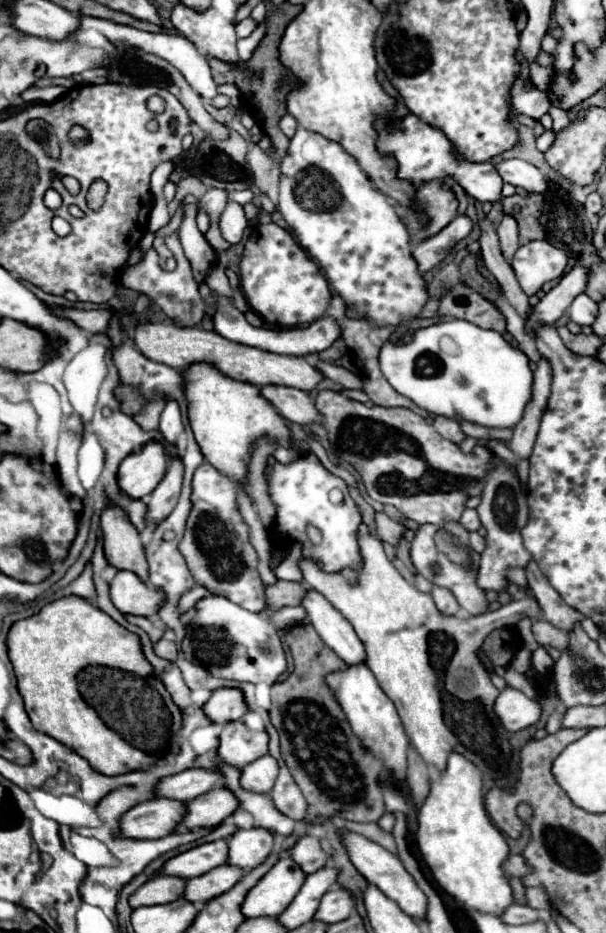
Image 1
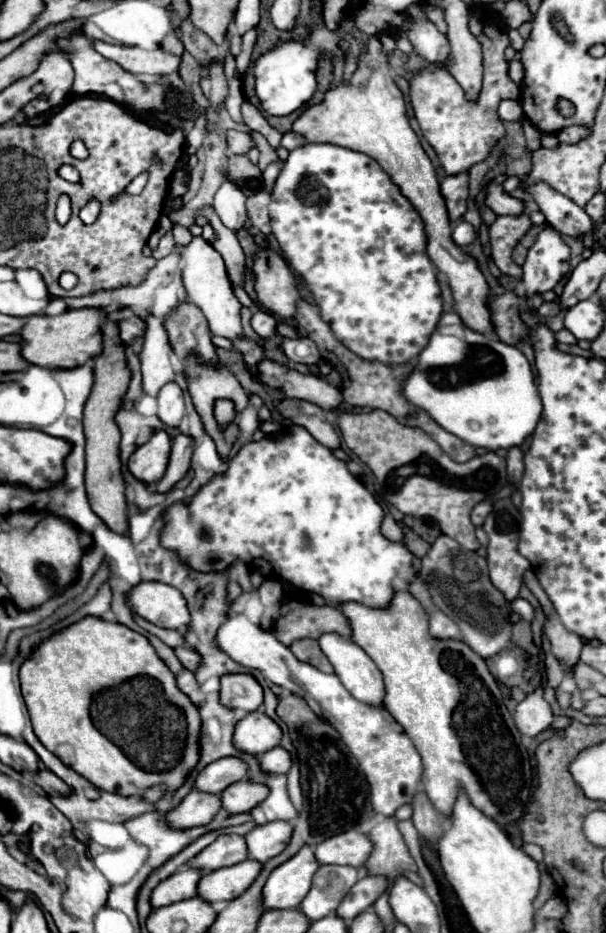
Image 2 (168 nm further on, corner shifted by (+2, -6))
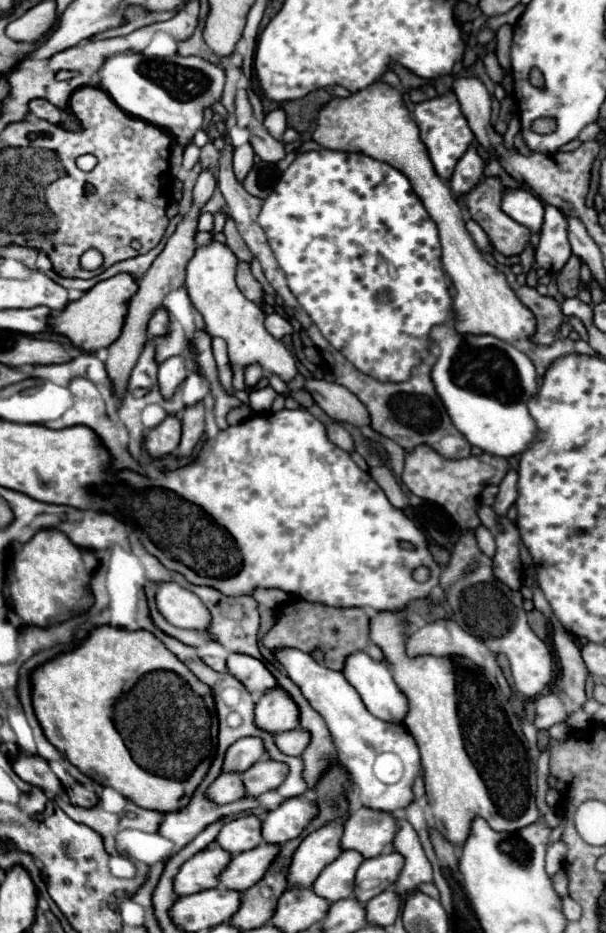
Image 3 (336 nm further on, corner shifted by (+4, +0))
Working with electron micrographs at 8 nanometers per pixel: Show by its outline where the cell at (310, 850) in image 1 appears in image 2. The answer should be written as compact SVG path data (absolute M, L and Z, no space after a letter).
M351 829L325 839L321 845L317 845L315 855L317 861L323 865L337 863L337 865L361 867L369 859L371 851L373 851L373 843L367 837L367 833L359 829Z

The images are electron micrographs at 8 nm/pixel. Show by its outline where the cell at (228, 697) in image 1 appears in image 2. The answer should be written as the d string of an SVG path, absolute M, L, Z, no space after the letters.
M227 673L221 677L221 703L247 713L257 711L263 705L263 687L249 673Z

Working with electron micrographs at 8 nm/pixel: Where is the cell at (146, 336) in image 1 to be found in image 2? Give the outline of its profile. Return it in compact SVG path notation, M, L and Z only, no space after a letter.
M261 361L259 363L259 379L261 383L283 391L291 399L301 399L309 401L323 411L329 413L339 413L345 411L341 391L333 385L329 385L325 379L315 377L315 375L301 375L295 369L281 367L275 361Z

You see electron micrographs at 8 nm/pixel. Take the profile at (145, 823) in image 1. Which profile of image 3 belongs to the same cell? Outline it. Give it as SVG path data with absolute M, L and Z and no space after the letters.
M239 773L219 775L207 789L205 797L215 805L227 805L243 797L243 783L239 783Z

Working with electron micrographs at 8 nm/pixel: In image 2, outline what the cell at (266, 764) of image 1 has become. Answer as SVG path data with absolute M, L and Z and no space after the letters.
M273 747L269 753L263 753L259 761L267 773L287 773L293 765L291 753L283 747Z

